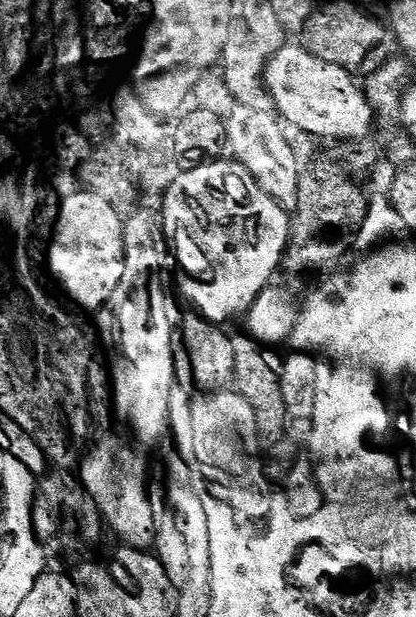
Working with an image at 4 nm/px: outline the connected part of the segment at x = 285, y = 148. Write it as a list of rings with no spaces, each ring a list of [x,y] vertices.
[[[238,104],[235,110],[225,115],[226,123],[226,144],[233,161],[238,162],[260,184],[260,188],[280,208],[288,212],[294,211],[298,206],[298,175],[300,165],[298,158],[294,155],[294,150],[290,147],[290,142],[286,139],[287,131],[283,123],[279,121],[273,113],[265,114],[262,110],[257,110],[254,104]]]

